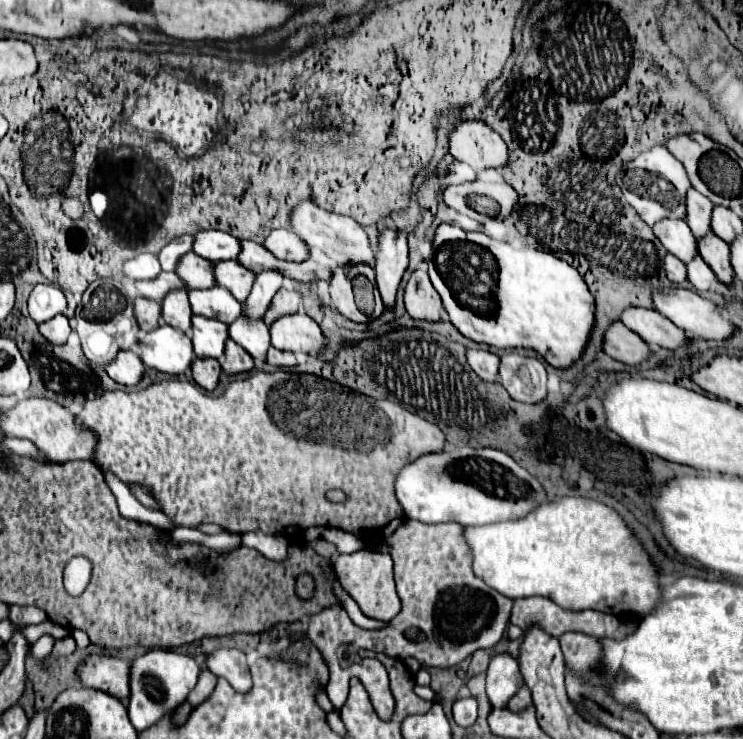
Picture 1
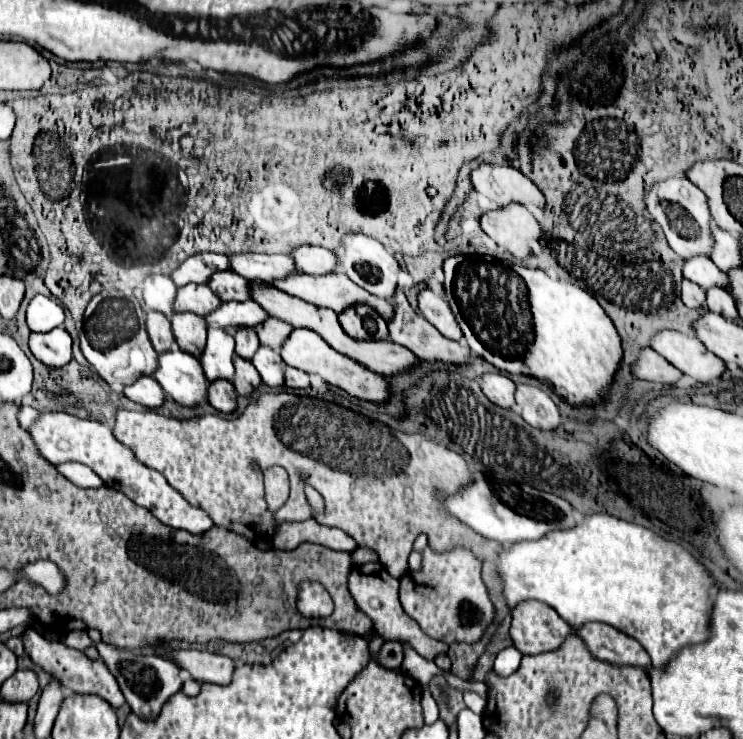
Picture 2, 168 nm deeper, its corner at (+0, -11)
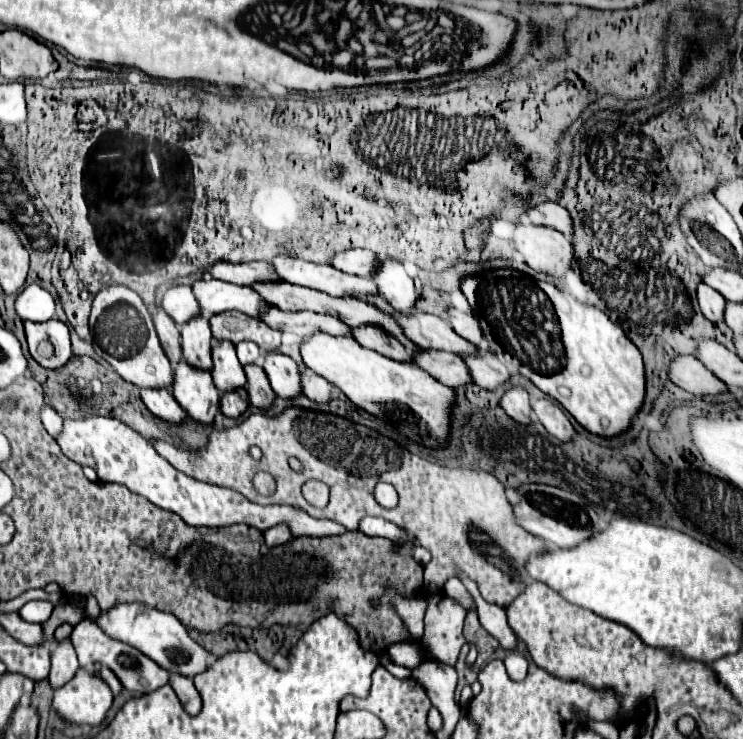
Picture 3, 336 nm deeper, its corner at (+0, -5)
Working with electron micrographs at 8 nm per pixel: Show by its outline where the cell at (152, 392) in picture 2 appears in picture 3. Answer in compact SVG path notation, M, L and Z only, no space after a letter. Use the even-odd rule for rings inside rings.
M141 390L141 398L145 406L159 418L165 418L165 422L185 422L185 412L169 390Z

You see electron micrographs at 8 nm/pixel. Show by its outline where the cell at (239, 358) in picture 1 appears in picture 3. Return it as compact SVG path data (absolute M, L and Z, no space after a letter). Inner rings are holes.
M249 364L245 366L245 374L247 374L247 392L249 392L249 402L255 408L271 408L275 402L275 392L269 386L269 378L265 374L265 370L261 366Z

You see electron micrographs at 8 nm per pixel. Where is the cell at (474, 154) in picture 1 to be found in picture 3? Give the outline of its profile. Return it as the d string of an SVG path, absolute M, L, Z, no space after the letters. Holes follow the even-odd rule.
M555 202L539 204L535 208L529 208L527 210L527 216L531 218L533 224L559 230L569 240L573 240L573 220L571 220L571 214L563 206L559 206Z

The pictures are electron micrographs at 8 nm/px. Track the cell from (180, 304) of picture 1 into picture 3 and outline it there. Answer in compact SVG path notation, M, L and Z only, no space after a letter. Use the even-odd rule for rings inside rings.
M199 316L191 322L181 326L181 346L183 346L183 360L187 360L191 366L197 366L199 370L209 370L213 366L209 358L211 350L211 328L209 320Z

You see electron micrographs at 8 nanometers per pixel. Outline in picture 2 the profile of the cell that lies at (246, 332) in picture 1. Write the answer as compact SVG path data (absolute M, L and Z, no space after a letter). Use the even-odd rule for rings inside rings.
M259 346L259 350L255 352L251 362L267 386L271 386L271 388L283 386L283 360L275 350Z

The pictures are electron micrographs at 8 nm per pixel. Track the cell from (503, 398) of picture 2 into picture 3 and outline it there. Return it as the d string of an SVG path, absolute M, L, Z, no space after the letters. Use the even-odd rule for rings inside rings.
M511 388L503 398L501 398L501 408L513 418L515 422L529 424L531 422L531 404L529 404L529 394L523 388Z

